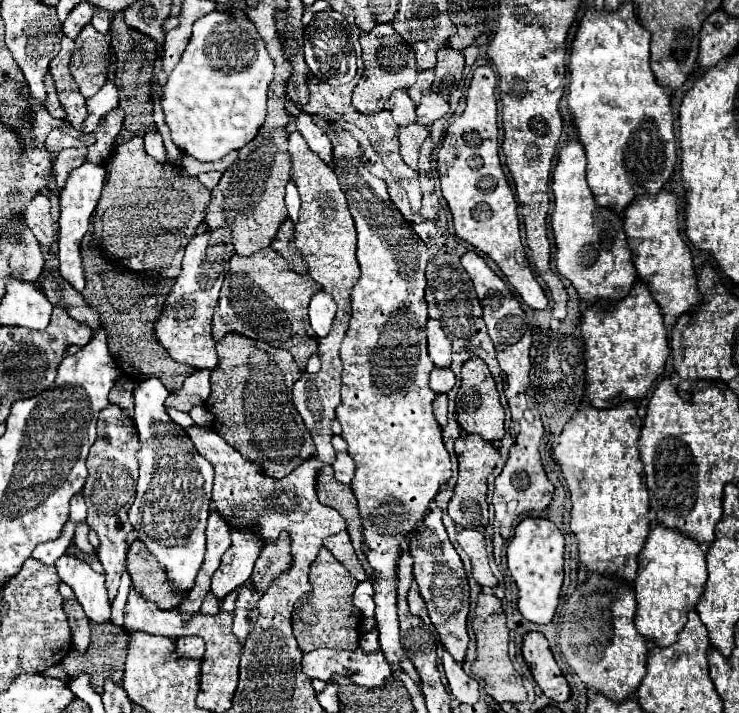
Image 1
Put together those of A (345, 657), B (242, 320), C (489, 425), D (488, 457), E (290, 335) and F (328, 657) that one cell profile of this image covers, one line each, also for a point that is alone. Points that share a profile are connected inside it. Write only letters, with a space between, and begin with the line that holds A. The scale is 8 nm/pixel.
A F
B E
C
D

